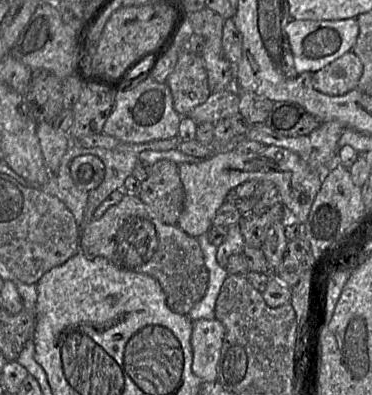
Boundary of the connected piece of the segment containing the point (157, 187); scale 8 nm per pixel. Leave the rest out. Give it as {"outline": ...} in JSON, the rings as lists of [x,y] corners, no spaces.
{"outline":[[[170,160],[154,163],[138,192],[141,201],[167,225],[177,225],[184,207],[185,193],[178,165]]]}

